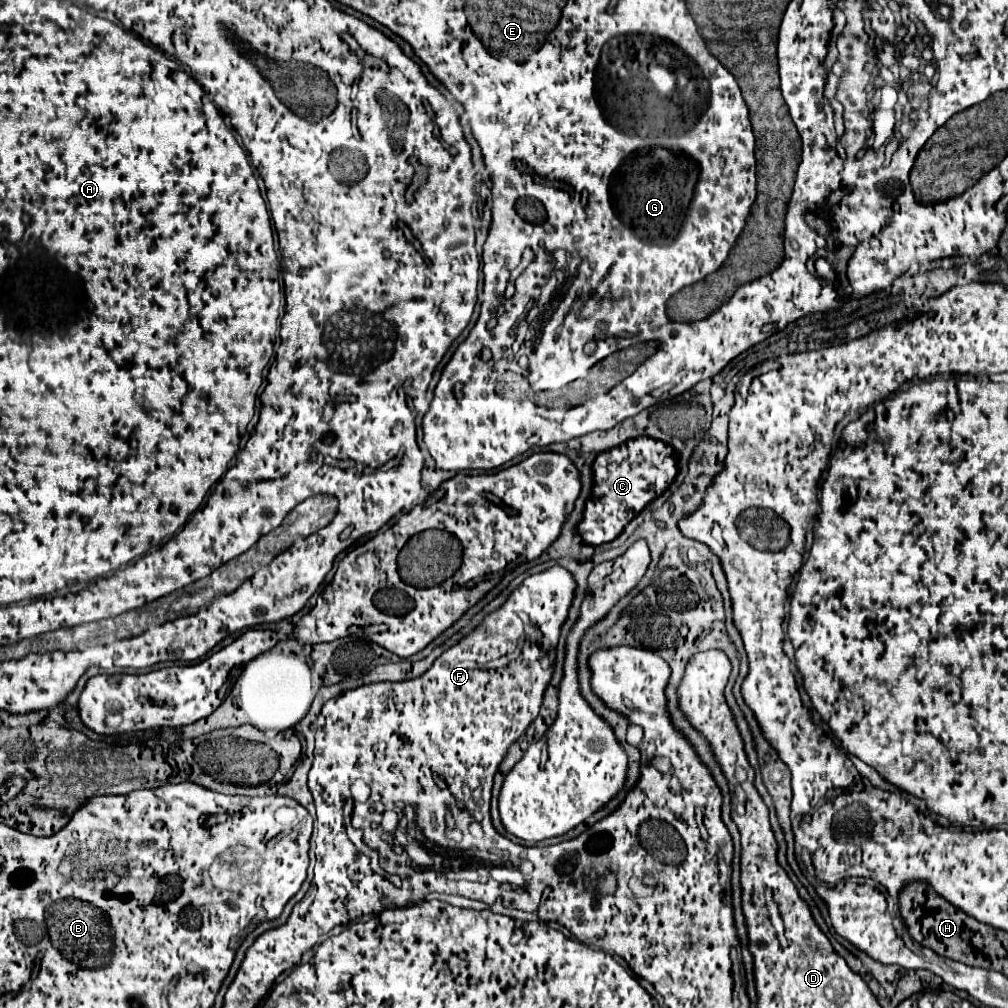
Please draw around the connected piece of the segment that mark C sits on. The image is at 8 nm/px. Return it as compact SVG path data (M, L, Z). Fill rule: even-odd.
M635 438L633 442L625 442L625 446L617 446L617 450L601 454L601 458L593 462L593 494L587 500L583 520L577 526L583 542L591 546L613 542L649 502L659 498L675 482L679 472L677 462L673 446L653 438Z

